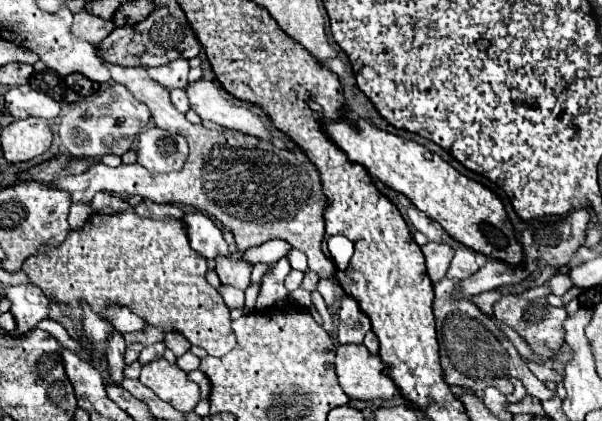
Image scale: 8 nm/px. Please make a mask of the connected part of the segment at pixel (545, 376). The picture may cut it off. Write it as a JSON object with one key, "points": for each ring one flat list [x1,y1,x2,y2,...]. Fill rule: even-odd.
{"points":[[528,361,528,369,540,379,540,381,554,381,554,383,562,383,562,375,560,373,556,373,552,367,548,367,548,365,538,365,538,363,532,363,532,361]]}

